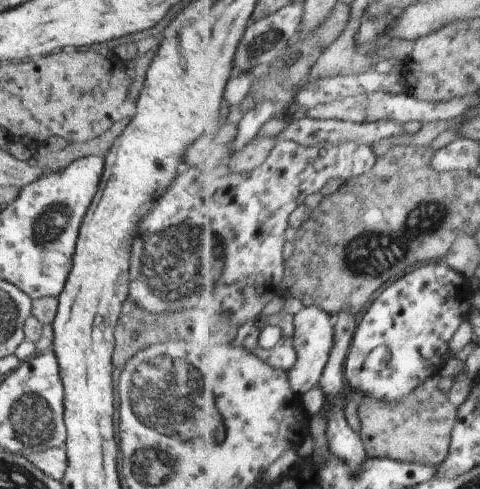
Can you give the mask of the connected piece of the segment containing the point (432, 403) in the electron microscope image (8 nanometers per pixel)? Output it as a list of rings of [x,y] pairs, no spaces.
[[[440,377],[427,379],[408,399],[389,403],[365,396],[360,403],[359,416],[367,454],[373,457],[393,458],[409,463],[427,463],[438,467],[451,454],[453,432],[458,420],[459,407],[450,402],[440,390]]]

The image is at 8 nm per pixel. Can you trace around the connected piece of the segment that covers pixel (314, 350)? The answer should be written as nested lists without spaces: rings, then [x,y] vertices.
[[[318,305],[305,306],[295,316],[294,346],[297,348],[299,359],[290,371],[291,383],[295,392],[301,397],[320,386],[323,374],[331,359],[336,338],[335,316]]]

